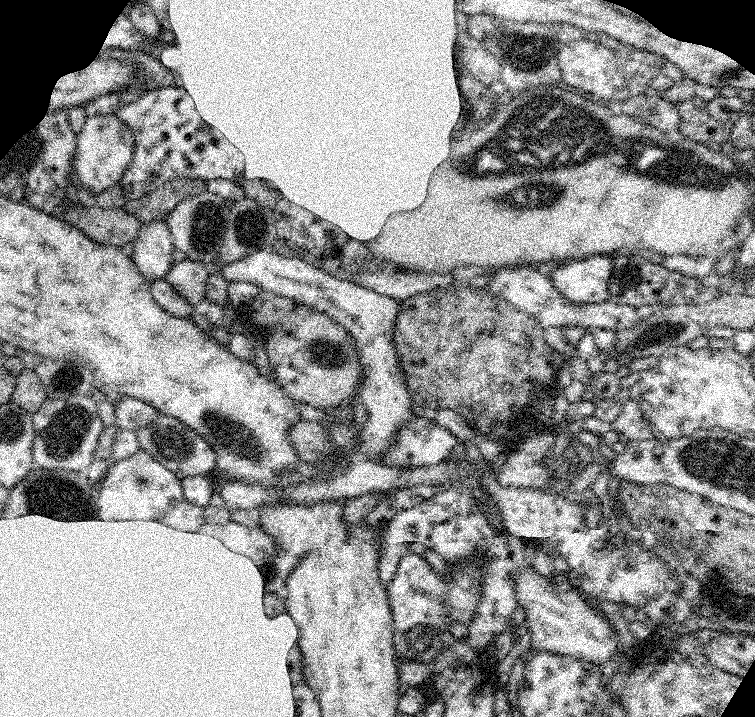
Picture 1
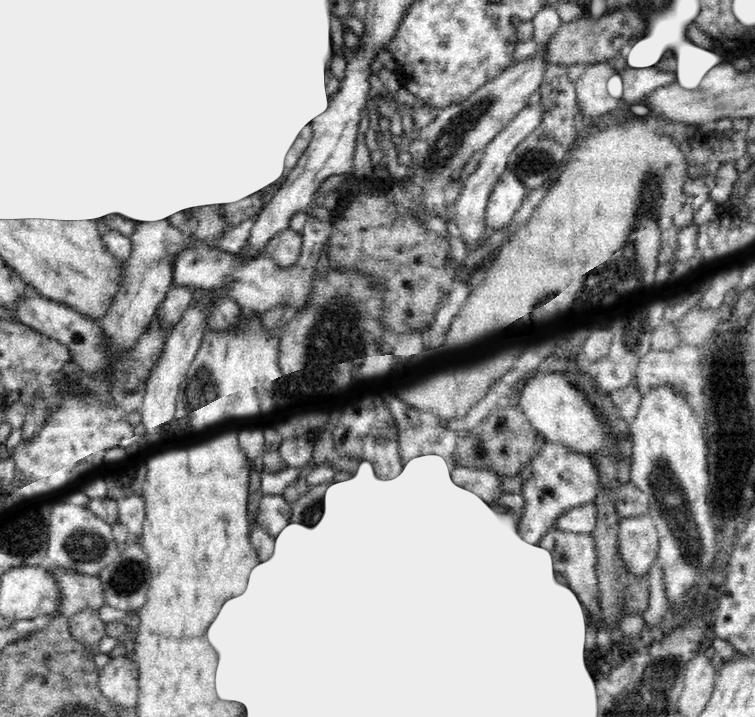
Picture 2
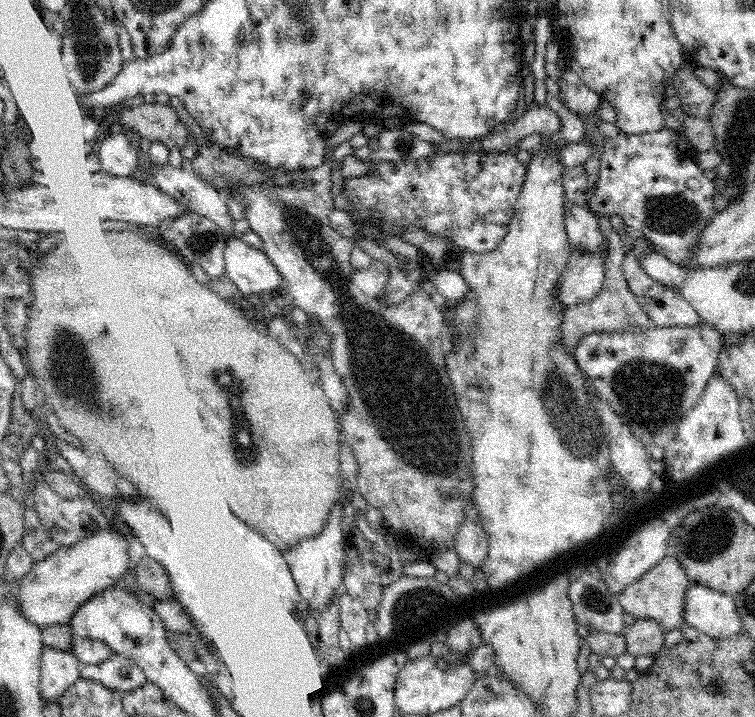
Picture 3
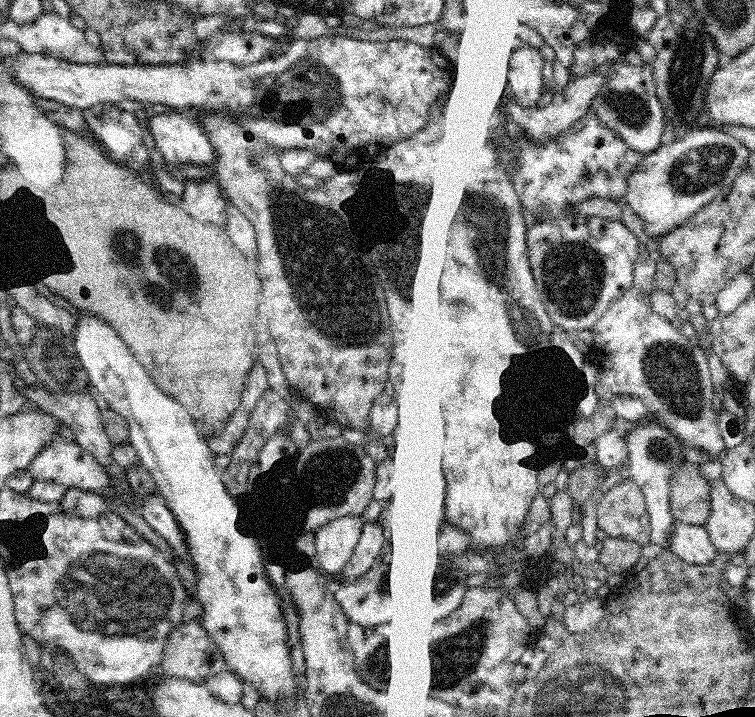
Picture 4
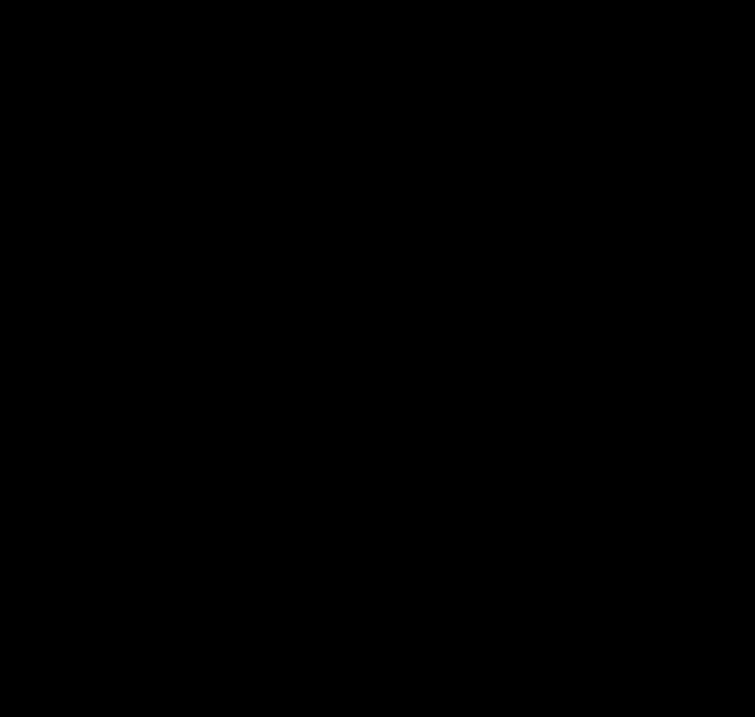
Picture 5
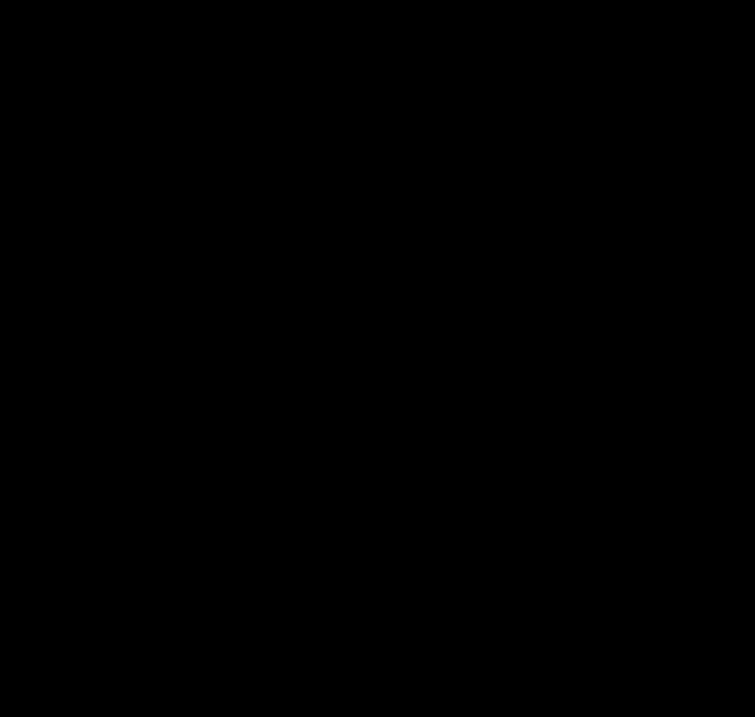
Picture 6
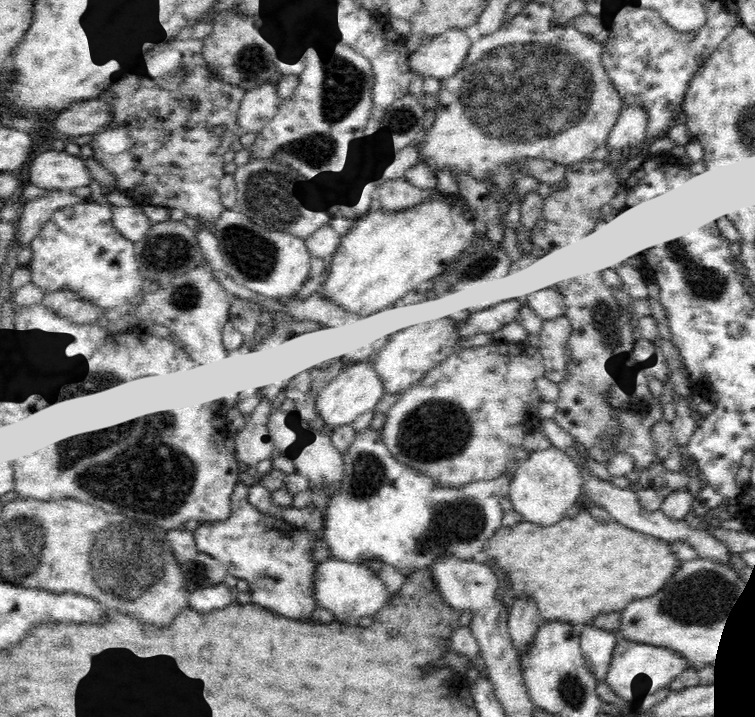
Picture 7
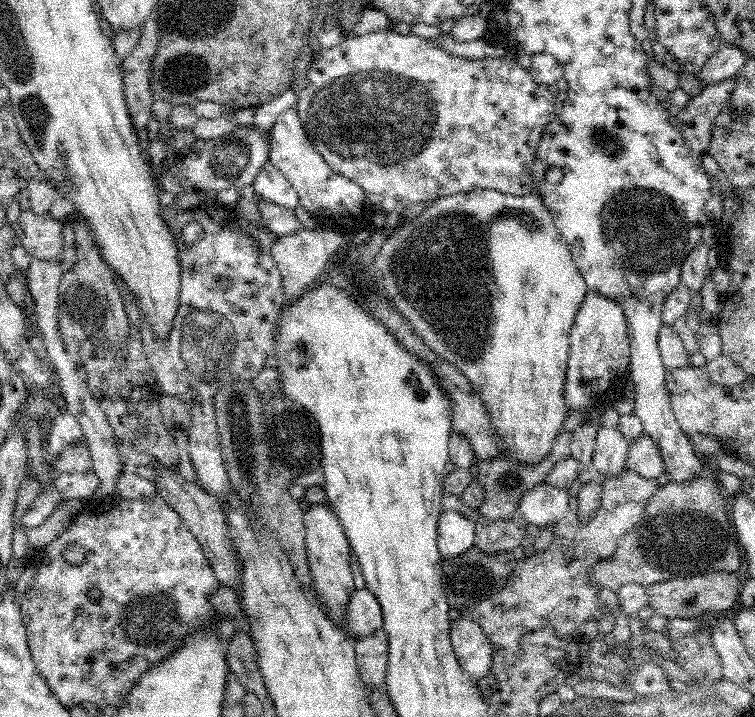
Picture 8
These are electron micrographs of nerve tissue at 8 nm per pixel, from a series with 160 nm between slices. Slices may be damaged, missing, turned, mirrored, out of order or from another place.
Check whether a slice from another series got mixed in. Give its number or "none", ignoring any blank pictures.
7

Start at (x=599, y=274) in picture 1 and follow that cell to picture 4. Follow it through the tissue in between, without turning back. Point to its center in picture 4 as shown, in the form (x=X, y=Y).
(x=180, y=139)

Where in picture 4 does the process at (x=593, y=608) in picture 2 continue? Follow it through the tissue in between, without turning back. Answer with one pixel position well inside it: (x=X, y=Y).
(x=90, y=505)

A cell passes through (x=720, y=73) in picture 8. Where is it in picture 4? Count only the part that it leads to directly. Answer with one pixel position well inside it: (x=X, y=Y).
(x=568, y=107)

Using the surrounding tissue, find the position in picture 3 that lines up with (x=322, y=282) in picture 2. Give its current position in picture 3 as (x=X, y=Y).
(x=422, y=348)

